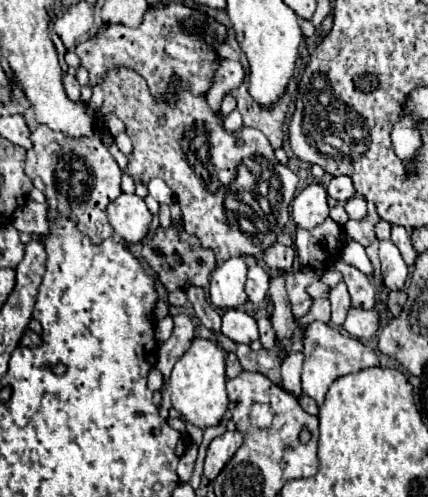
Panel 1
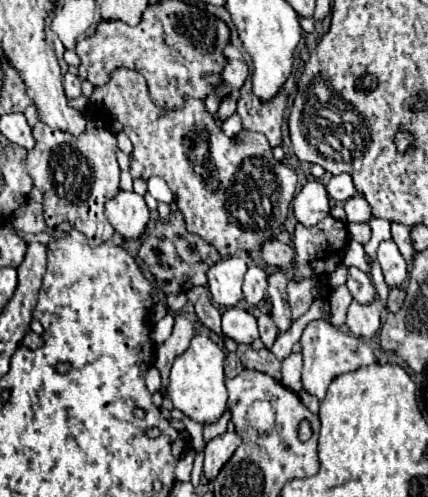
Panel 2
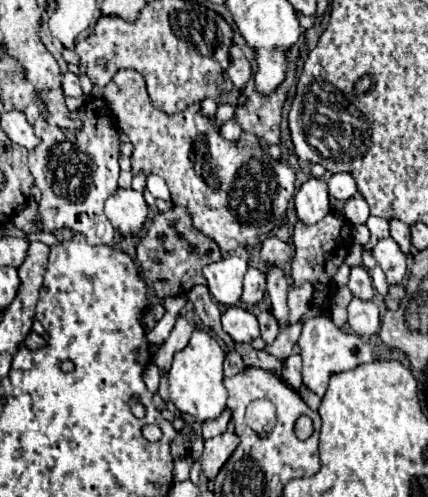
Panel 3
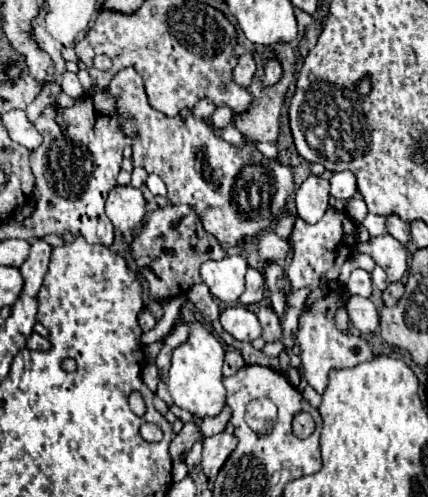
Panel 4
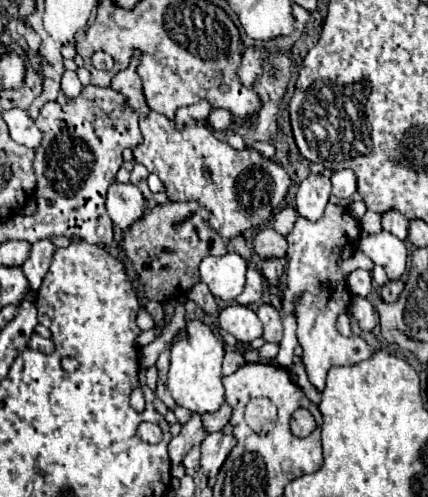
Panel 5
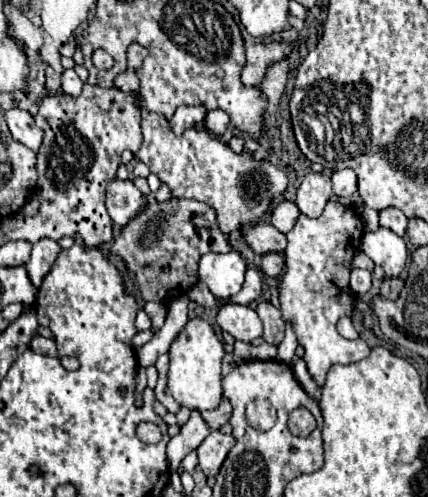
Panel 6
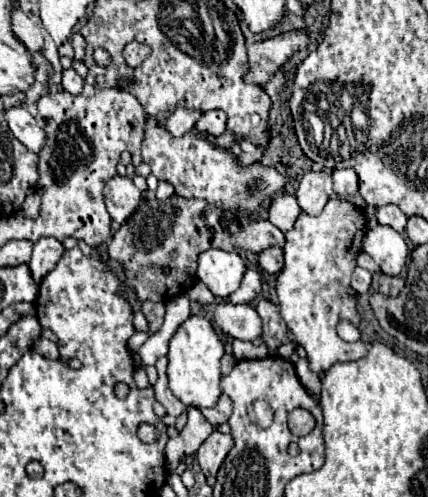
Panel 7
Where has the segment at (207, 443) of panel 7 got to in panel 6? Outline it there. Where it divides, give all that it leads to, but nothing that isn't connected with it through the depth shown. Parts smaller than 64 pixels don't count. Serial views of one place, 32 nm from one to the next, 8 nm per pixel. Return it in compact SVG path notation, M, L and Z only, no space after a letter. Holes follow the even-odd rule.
M210 432L210 436L198 446L200 470L208 478L214 478L234 444L236 444L234 436L226 436L222 432Z

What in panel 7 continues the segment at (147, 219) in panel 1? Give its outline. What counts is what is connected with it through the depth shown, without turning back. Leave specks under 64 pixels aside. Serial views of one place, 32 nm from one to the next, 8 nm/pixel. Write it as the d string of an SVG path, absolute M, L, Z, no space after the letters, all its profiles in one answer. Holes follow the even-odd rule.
M114 176L104 186L104 200L112 220L124 224L138 210L140 202L144 200L144 194L132 184L130 178Z

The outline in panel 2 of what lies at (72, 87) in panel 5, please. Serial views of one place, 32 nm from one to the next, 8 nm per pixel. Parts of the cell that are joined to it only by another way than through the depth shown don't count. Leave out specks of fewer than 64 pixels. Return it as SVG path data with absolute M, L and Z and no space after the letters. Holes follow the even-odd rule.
M70 72L64 76L64 92L66 92L68 98L80 98L80 80L78 80L78 76L74 76Z

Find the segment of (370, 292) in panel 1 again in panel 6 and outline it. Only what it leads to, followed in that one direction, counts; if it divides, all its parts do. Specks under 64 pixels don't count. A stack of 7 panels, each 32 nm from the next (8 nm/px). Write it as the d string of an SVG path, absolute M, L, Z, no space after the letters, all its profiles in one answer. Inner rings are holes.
M354 268L352 274L350 274L350 288L352 288L352 292L358 294L358 296L364 296L370 290L370 278L372 278L372 274L368 270Z

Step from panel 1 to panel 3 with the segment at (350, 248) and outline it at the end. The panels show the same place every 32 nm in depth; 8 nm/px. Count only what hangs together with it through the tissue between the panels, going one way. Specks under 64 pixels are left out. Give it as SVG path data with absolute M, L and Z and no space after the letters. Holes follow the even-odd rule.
M354 241L349 249L348 255L346 256L344 262L349 266L358 266L363 268L361 262L362 254L362 245Z

